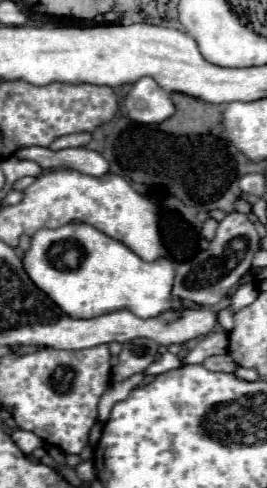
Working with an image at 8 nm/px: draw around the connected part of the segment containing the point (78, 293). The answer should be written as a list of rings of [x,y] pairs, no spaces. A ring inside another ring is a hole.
[[[70,223],[58,229],[36,231],[32,235],[30,249],[24,251],[22,265],[32,283],[42,289],[64,313],[70,313],[70,317],[100,317],[102,313],[110,313],[114,309],[130,309],[138,317],[156,317],[166,309],[182,305],[182,301],[172,299],[170,295],[174,267],[168,259],[146,263],[126,245],[86,223]]]

